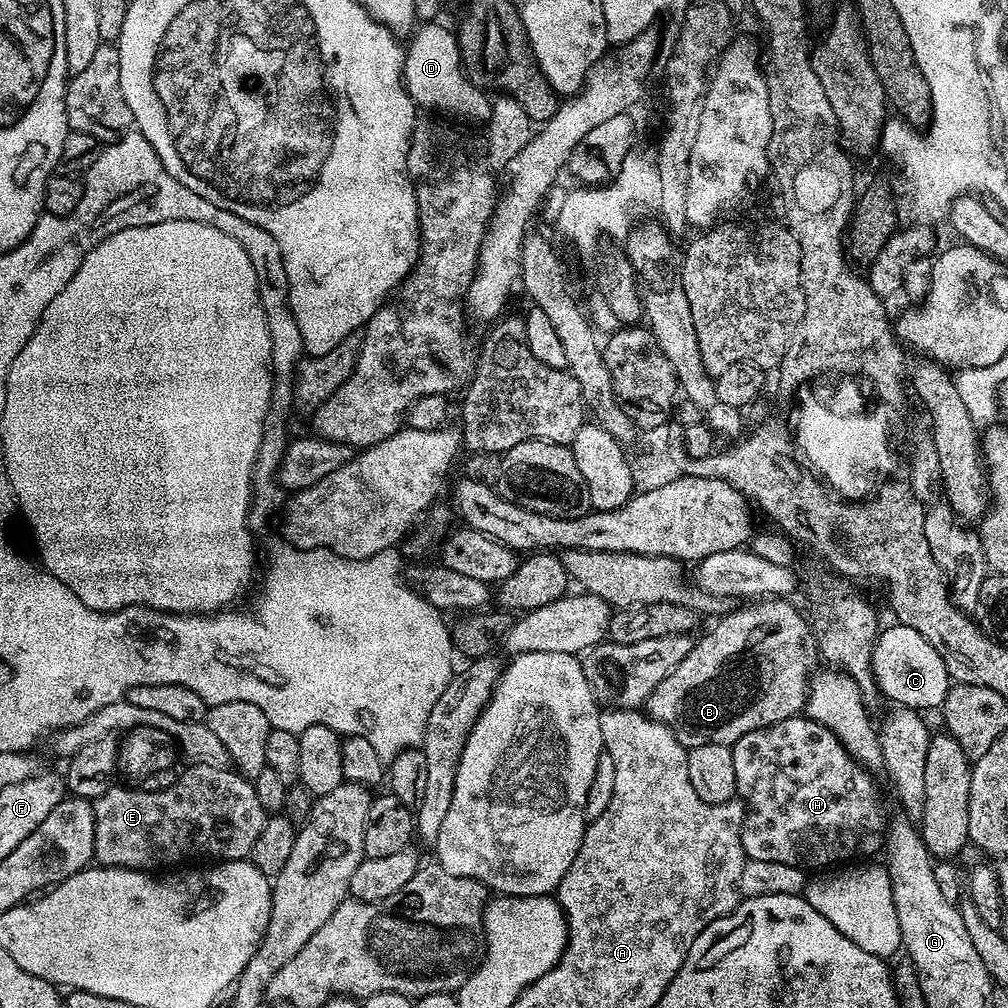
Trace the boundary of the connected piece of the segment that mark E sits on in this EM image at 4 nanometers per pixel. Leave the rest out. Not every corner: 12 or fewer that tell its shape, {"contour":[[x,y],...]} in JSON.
{"contour":[[193,763],[96,797],[94,860],[164,870],[251,857],[251,779]]}

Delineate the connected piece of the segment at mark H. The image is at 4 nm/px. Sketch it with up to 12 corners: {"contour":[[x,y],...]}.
{"contour":[[807,715],[732,745],[749,860],[883,849],[873,773]]}

